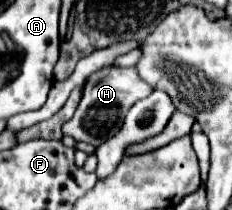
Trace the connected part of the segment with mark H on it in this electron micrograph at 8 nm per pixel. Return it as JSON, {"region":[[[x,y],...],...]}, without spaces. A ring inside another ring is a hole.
{"region":[[[123,66],[101,68],[87,78],[83,98],[73,118],[63,126],[63,132],[67,136],[73,136],[77,142],[89,142],[93,146],[99,146],[119,132],[129,108],[137,100],[147,98],[151,92],[153,88],[145,84],[145,80],[141,80],[141,76],[137,74],[137,68],[123,68]]]}

